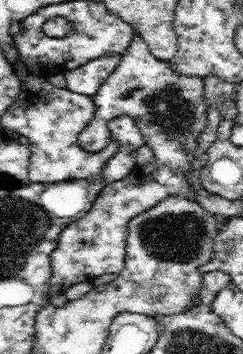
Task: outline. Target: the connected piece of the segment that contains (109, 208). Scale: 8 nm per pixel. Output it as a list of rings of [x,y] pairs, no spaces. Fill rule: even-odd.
[[[136,34],[129,42],[129,46],[121,53],[121,60],[115,70],[101,83],[101,86],[90,96],[94,103],[93,118],[86,127],[79,132],[77,140],[83,150],[102,150],[111,142],[110,131],[107,124],[114,118],[127,115],[135,118],[141,131],[145,133],[145,144],[155,154],[155,161],[145,166],[137,166],[127,176],[118,181],[106,184],[97,194],[97,198],[91,203],[91,209],[80,219],[68,223],[60,232],[57,246],[50,255],[51,267],[51,290],[49,295],[64,294],[69,286],[93,279],[101,274],[117,274],[125,266],[127,237],[129,236],[129,222],[139,214],[151,210],[159,204],[163,198],[171,195],[185,195],[190,199],[197,194],[191,189],[191,184],[185,177],[185,172],[190,171],[190,152],[196,147],[196,138],[203,135],[206,123],[205,114],[209,106],[203,105],[202,80],[197,76],[179,76],[175,74],[167,62],[155,58],[149,51],[148,45]]]

